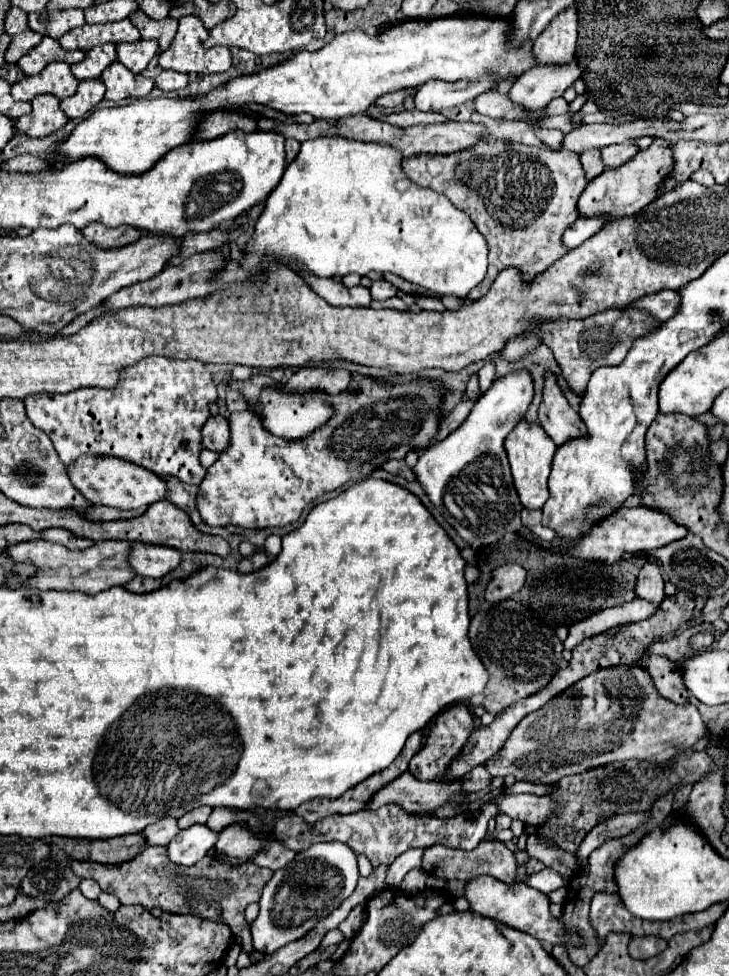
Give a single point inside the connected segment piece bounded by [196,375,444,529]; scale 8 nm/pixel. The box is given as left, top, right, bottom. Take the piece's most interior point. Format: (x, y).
(257, 481)

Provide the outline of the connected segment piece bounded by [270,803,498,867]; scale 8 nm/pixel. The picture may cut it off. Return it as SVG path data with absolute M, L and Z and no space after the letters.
M494 803L482 805L478 811L468 811L462 815L456 815L452 819L438 819L438 817L414 817L406 813L398 805L386 805L376 811L358 811L350 815L334 815L326 817L314 825L304 823L298 815L282 815L274 821L270 837L284 843L288 849L300 853L306 851L314 843L326 843L326 841L340 841L348 845L354 853L362 853L370 859L374 867L378 865L392 865L398 855L402 855L408 849L414 847L432 847L432 845L446 845L454 849L474 849L488 831L488 821L498 815L498 807Z

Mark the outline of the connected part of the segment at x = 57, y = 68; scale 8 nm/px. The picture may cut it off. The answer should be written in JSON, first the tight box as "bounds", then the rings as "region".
{"bounds":[12,61,78,101],"region":[[[54,61],[46,65],[38,75],[24,77],[24,81],[18,81],[12,85],[12,97],[18,101],[30,101],[36,95],[50,93],[58,99],[66,99],[76,93],[78,79],[70,73],[70,65],[64,61]]]}

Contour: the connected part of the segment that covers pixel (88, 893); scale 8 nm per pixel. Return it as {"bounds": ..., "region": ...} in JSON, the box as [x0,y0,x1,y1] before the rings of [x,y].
{"bounds":[80,879,102,899],"region":[[[84,879],[84,881],[80,883],[80,891],[82,891],[82,895],[88,897],[88,899],[98,899],[98,895],[102,893],[102,889],[96,885],[96,881],[90,881],[90,879]]]}

